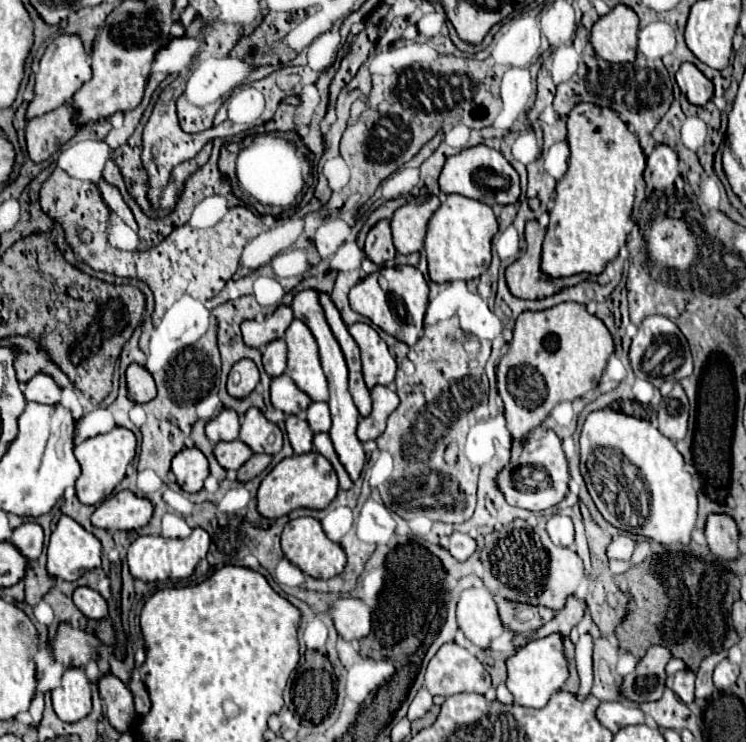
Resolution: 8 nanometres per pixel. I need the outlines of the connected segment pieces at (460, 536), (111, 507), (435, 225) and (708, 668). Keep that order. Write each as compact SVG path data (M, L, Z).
M452 532L448 550L456 560L466 560L476 550L476 542L474 542L474 538L470 538L464 532Z
M122 490L106 498L92 514L92 524L98 528L116 530L136 530L148 524L152 516L152 502L140 498L130 490Z
M448 194L440 208L432 214L426 232L428 274L434 282L472 280L490 266L490 240L498 232L498 222L492 208L484 202Z
M726 650L710 654L708 658L702 660L698 672L696 672L696 698L708 698L714 690L714 682L712 682L712 672L716 668L718 662L722 662L728 656Z

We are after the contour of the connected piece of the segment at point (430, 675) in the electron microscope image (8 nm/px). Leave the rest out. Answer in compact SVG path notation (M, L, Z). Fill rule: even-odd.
M456 642L444 644L426 668L426 688L432 696L452 696L460 692L486 694L490 674L480 660Z

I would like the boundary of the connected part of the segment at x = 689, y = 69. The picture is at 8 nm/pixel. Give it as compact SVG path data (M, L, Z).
M684 62L680 66L680 70L676 72L676 82L680 90L686 94L690 104L704 106L712 98L712 92L714 92L712 82L690 62Z

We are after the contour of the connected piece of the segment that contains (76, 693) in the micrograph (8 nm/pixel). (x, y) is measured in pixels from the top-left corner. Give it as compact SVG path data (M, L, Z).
M66 668L62 682L52 690L54 712L64 722L76 722L92 710L90 680L82 668Z

